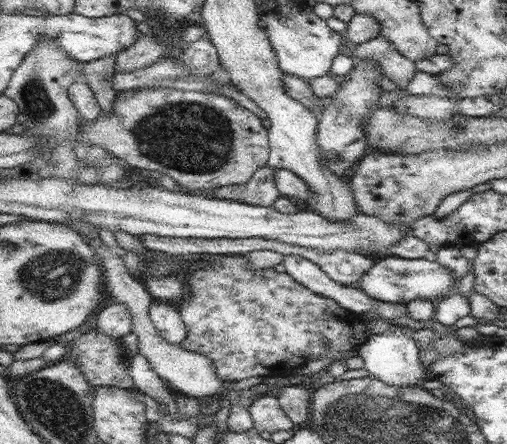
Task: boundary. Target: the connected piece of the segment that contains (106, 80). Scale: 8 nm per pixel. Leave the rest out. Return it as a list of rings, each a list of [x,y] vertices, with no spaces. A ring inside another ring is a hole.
[[[111,54],[107,58],[99,58],[95,62],[85,64],[85,70],[83,70],[83,80],[93,90],[105,116],[111,116],[111,102],[117,94],[117,92],[113,92],[113,84],[111,84],[115,58],[117,58],[117,54]]]

